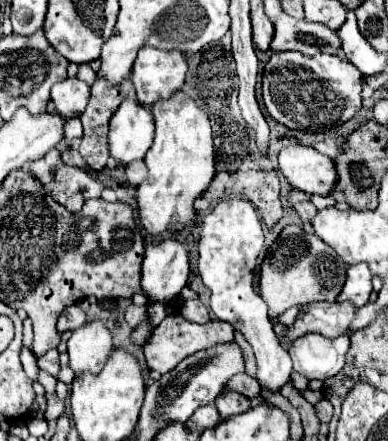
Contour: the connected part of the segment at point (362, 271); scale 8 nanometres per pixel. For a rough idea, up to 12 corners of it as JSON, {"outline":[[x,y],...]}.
{"outline":[[366,264],[348,266],[338,302],[364,306],[372,292]]}

